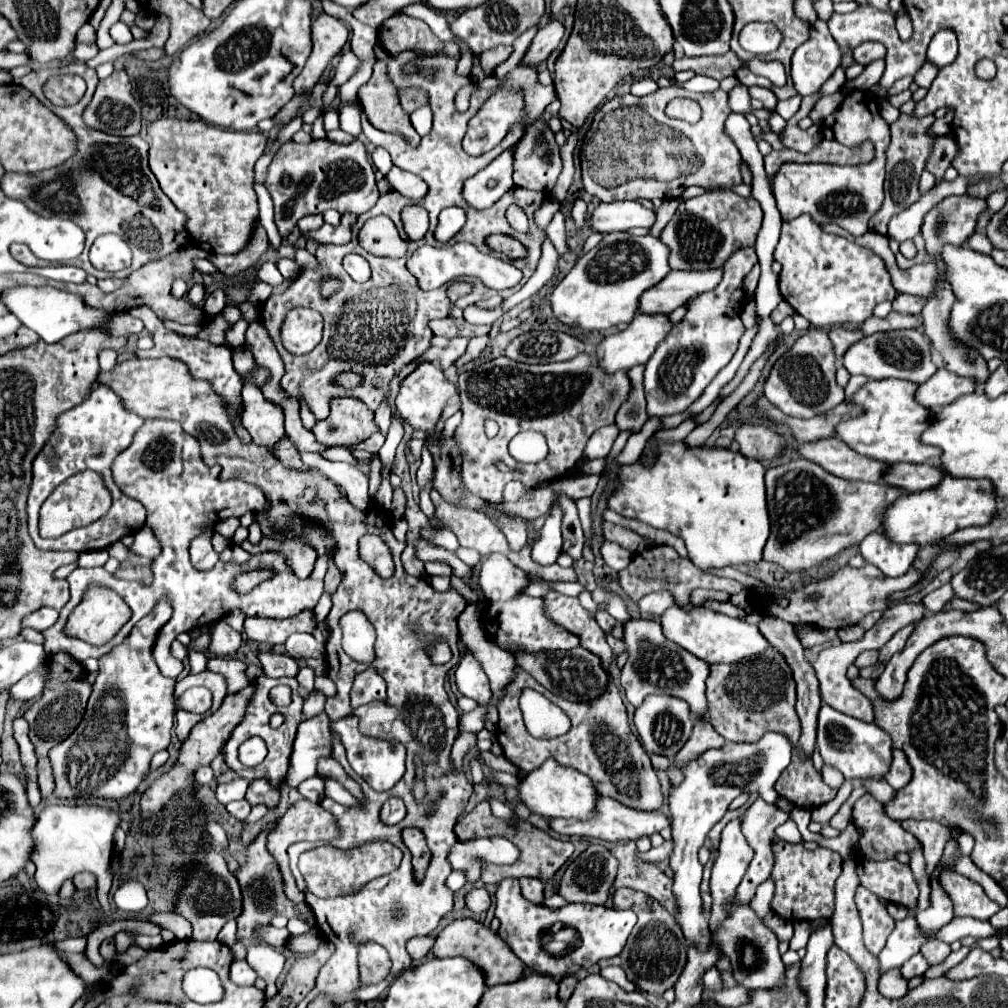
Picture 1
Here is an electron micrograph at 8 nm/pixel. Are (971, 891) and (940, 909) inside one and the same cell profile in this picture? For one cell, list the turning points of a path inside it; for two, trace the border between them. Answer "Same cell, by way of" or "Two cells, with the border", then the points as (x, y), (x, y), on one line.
Two cells, with the border (948, 869), (940, 875), (939, 882), (941, 883), (943, 890), (947, 893), (947, 896), (949, 896), (949, 898), (952, 900), (954, 906), (954, 917)

